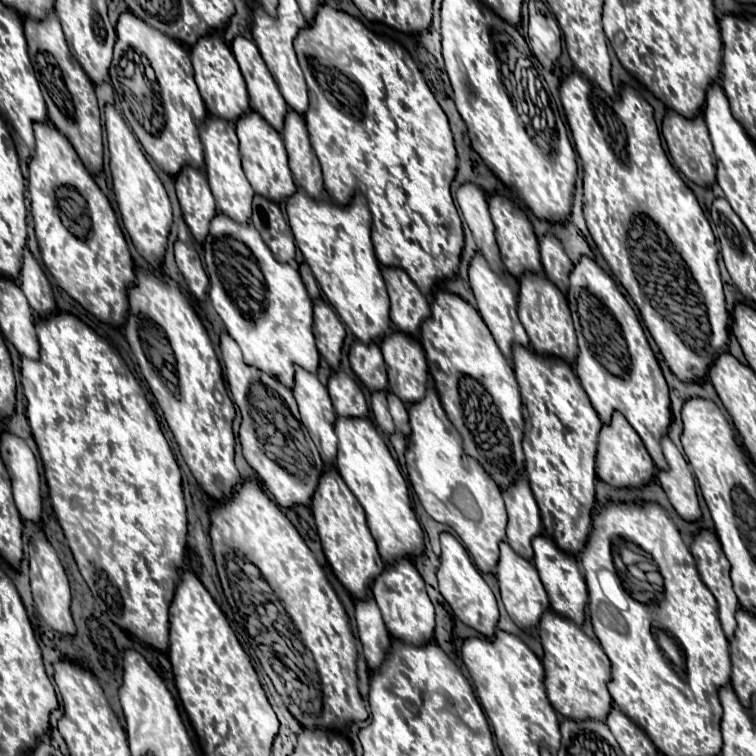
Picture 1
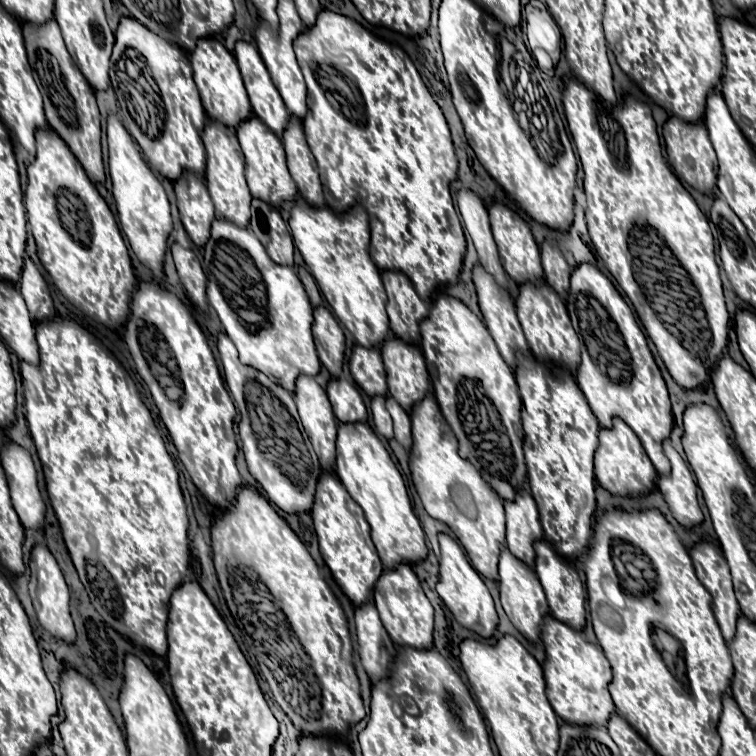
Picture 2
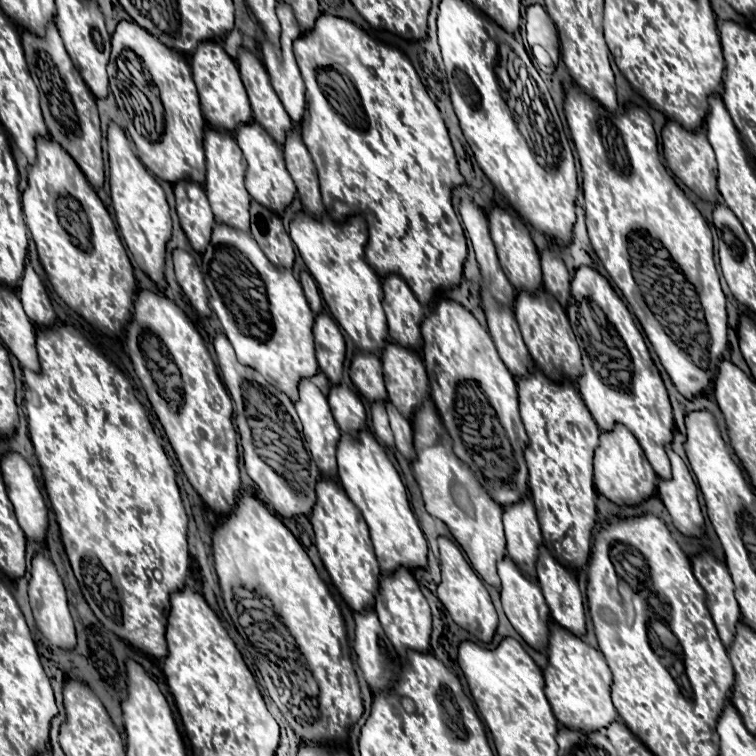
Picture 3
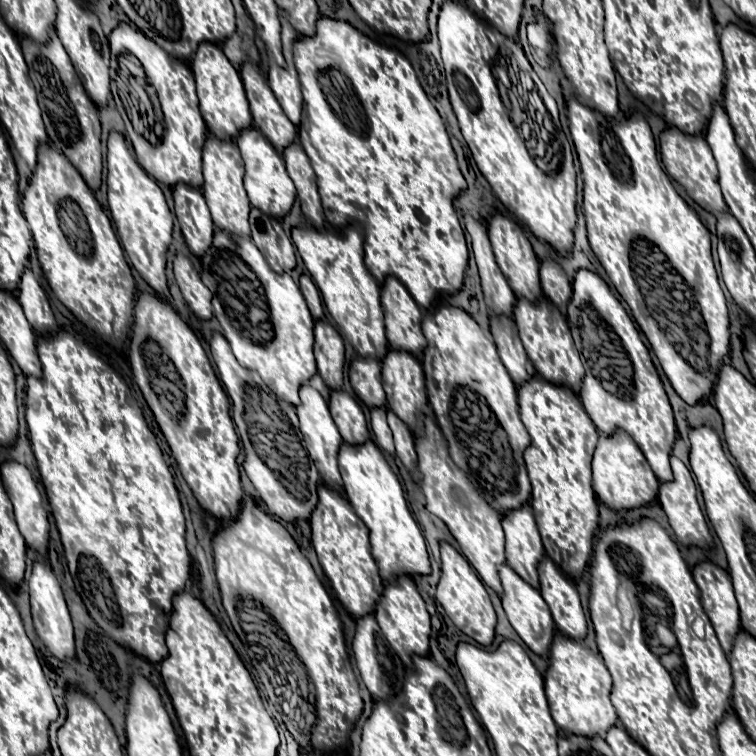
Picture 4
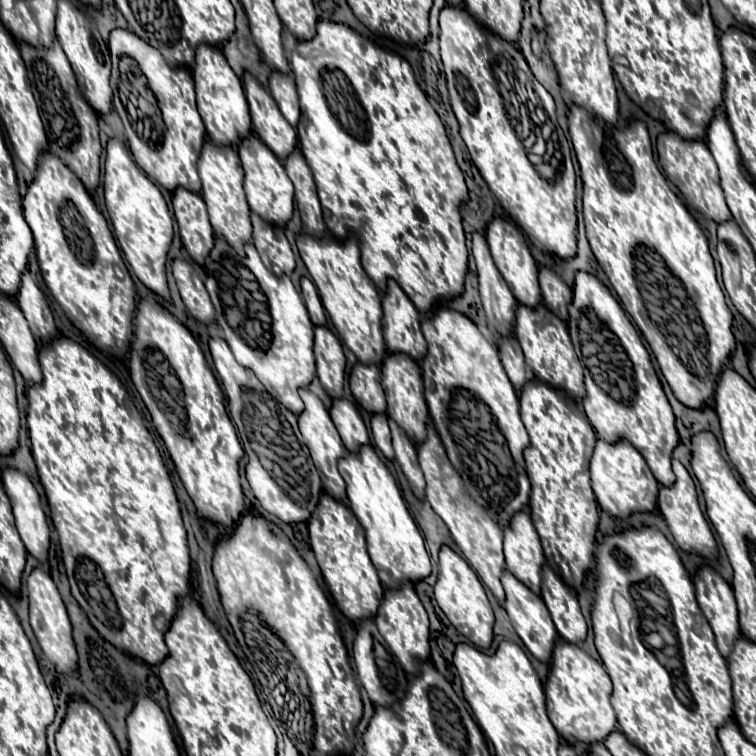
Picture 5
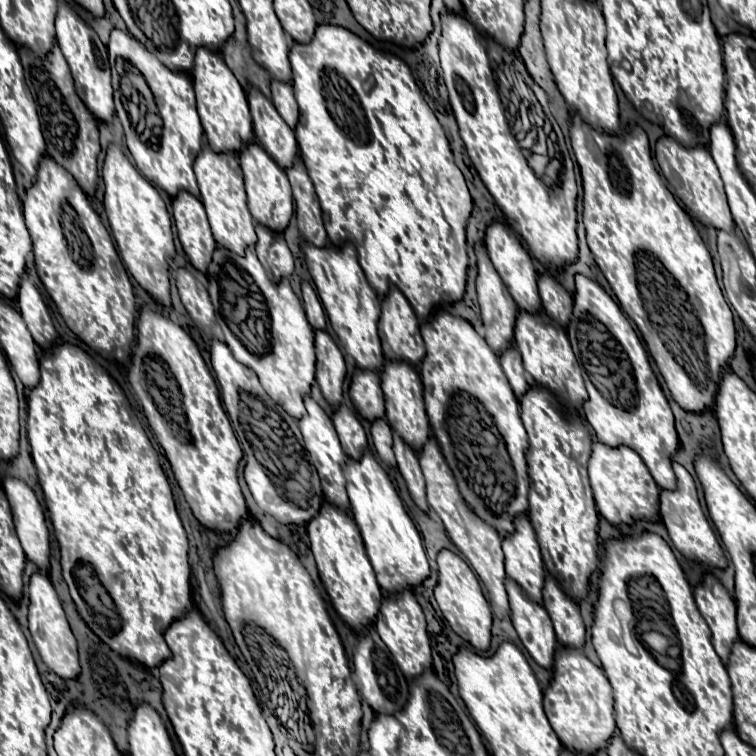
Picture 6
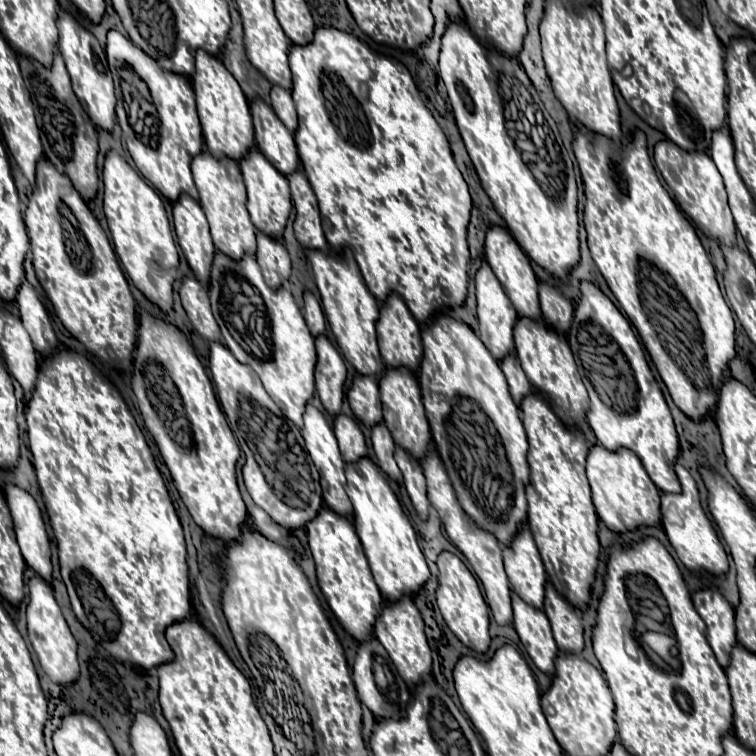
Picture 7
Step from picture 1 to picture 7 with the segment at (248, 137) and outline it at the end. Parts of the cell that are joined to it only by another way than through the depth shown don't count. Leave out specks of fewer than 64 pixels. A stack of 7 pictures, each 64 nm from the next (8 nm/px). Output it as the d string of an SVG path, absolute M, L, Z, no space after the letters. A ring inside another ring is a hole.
M252 148L242 160L240 160L240 168L244 174L244 184L248 190L248 212L250 218L254 222L254 226L262 232L266 232L268 236L274 238L282 238L284 226L288 222L288 216L292 212L292 200L290 200L290 188L288 188L288 180L284 174L280 174L262 152L258 152L258 148Z

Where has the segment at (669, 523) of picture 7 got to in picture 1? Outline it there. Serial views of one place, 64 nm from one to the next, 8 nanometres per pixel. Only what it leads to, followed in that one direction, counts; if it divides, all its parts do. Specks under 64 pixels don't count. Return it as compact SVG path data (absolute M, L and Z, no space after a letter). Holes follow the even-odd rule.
M668 436L662 438L662 450L668 462L668 470L658 472L658 482L668 494L670 504L676 508L676 512L692 522L702 516L700 506L698 506L698 496L696 496L696 480L690 472L688 462L680 454L680 450L672 444Z

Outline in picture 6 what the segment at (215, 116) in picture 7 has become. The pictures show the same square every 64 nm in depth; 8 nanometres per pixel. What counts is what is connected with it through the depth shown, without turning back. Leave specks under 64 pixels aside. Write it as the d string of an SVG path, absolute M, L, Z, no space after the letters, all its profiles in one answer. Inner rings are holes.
M208 48L196 50L192 78L194 78L194 88L196 88L198 114L200 114L208 144L214 148L214 152L240 152L250 140L254 140L248 100L240 82L224 64L222 56Z

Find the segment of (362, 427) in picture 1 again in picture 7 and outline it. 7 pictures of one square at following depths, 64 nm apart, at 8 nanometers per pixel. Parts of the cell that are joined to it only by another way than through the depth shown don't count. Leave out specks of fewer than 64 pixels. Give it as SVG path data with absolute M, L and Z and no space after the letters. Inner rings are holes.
M370 458L346 464L346 478L346 492L354 504L354 526L382 596L386 600L398 600L404 594L416 594L430 578L430 570L418 546L416 532L402 512L402 506L390 484Z

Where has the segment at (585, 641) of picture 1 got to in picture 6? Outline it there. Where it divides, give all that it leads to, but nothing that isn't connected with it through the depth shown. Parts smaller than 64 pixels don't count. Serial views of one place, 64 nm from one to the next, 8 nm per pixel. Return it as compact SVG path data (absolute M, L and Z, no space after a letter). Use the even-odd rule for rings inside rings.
M558 648L552 666L552 680L544 692L546 716L570 752L594 754L604 750L608 740L616 734L614 708L612 708L612 686L602 668L592 664L576 648Z

